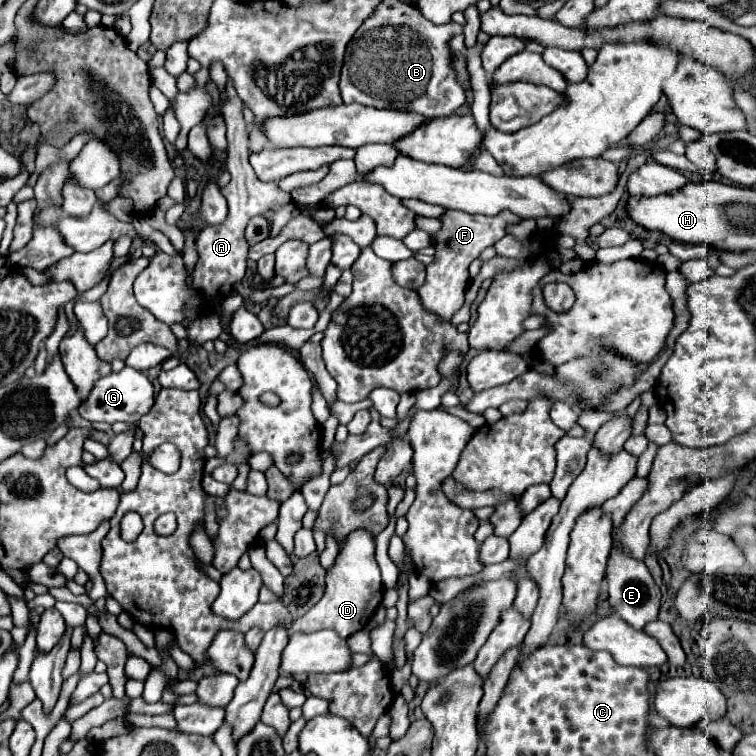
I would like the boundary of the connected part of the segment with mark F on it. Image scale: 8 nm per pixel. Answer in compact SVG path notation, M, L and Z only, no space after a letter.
M447 211L447 215L441 217L443 219L443 229L433 233L431 235L431 245L435 247L435 261L427 267L427 279L425 283L417 289L419 297L421 297L421 303L427 311L435 313L441 321L447 321L453 317L455 311L461 309L461 305L465 303L465 289L467 289L467 283L469 283L469 265L475 257L479 257L483 253L485 247L497 243L503 235L505 235L505 227L509 223L517 223L521 219L517 219L515 215L497 215L497 217L477 217L477 215L469 215L469 213L461 213L461 211Z

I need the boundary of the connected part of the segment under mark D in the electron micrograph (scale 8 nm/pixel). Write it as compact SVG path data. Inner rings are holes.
M353 531L353 535L345 539L335 565L327 573L325 595L317 605L313 605L313 609L305 617L293 621L289 633L293 631L313 633L321 629L333 629L343 639L347 639L349 635L361 631L367 625L381 599L383 599L383 583L379 565L375 561L375 537L371 537L367 531Z

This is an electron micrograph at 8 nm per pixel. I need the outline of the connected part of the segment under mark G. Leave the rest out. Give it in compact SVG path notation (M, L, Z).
M123 367L119 373L109 373L105 377L101 377L99 381L95 381L93 389L89 391L87 399L79 405L79 415L91 423L135 423L139 421L145 413L149 413L149 409L153 407L153 385L147 379L145 373L131 369L131 367Z

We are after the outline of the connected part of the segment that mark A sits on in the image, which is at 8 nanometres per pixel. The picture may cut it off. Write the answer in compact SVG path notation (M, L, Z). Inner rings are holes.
M227 83L227 103L223 105L223 119L227 125L227 171L231 173L231 181L227 187L221 188L223 197L229 203L229 215L223 225L209 225L205 227L197 239L197 251L199 251L199 261L193 269L193 287L191 291L197 293L203 299L203 313L215 311L215 303L223 299L233 283L241 281L245 275L245 263L247 263L247 251L249 245L245 241L245 227L251 217L255 215L265 215L267 211L275 211L283 207L285 203L291 203L289 193L283 193L277 189L277 183L265 183L259 181L253 167L249 165L249 149L247 149L247 139L249 131L243 121L243 103L237 99L237 93L233 93L233 83Z

